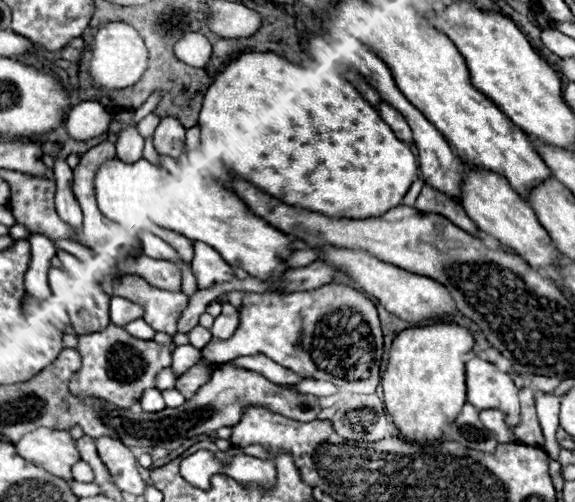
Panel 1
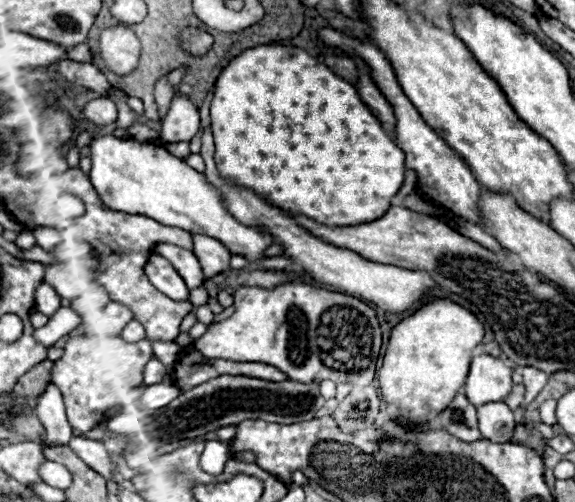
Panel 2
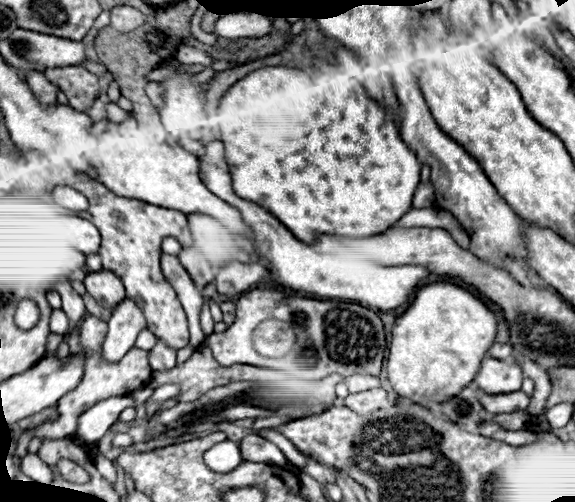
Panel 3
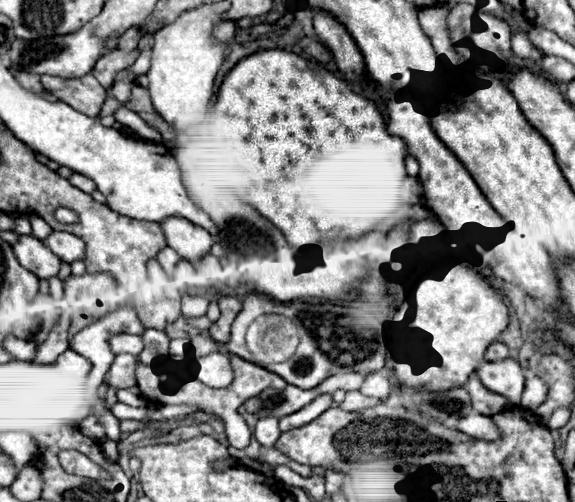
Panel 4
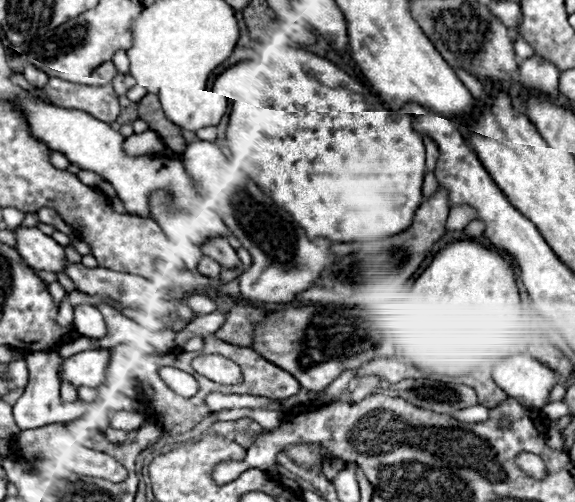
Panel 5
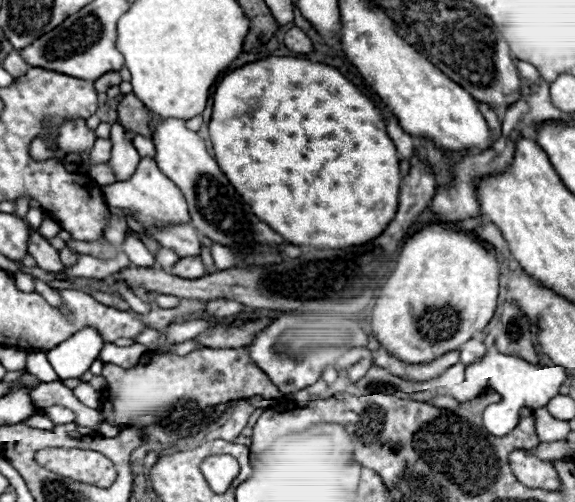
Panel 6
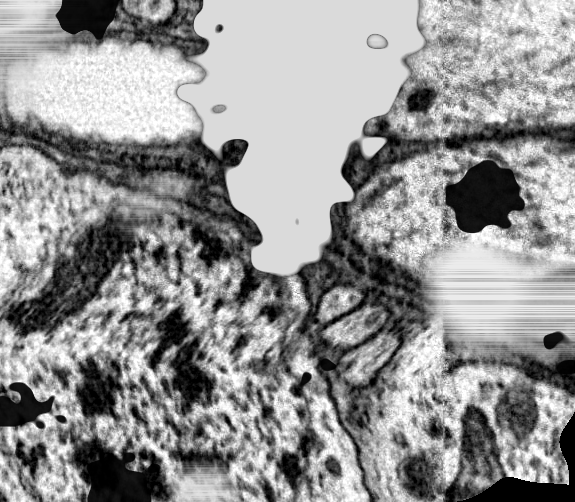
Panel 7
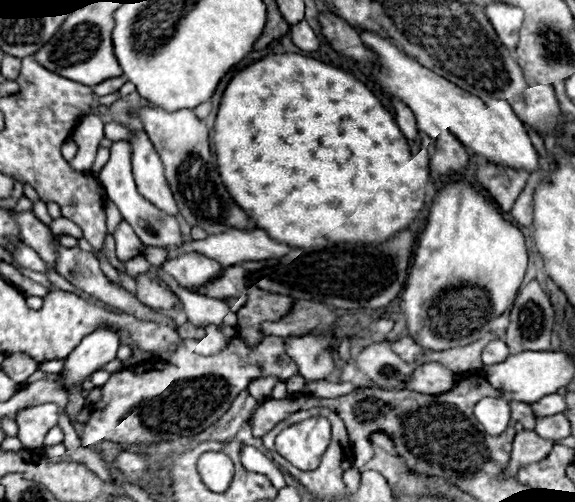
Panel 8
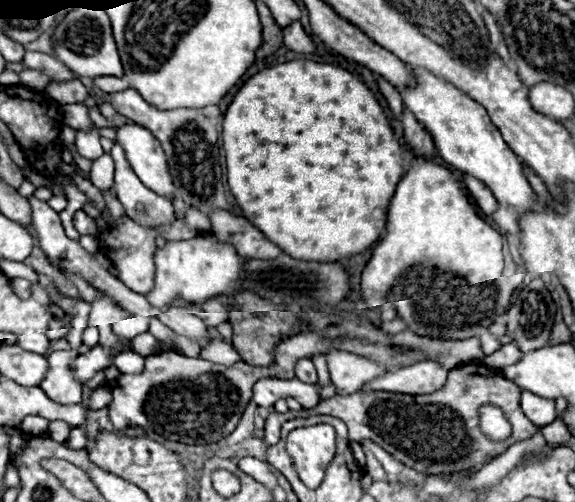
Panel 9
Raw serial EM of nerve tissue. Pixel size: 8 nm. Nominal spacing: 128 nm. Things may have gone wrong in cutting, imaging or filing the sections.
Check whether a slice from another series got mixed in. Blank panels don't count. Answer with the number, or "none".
7

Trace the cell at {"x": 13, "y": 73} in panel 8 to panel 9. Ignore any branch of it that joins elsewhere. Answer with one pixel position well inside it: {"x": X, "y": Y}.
{"x": 13, "y": 51}

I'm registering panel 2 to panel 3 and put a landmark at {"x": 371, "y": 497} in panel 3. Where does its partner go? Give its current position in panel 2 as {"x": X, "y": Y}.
{"x": 358, "y": 501}

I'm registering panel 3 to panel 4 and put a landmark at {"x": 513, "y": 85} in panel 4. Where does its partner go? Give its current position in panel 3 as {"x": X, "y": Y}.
{"x": 520, "y": 78}

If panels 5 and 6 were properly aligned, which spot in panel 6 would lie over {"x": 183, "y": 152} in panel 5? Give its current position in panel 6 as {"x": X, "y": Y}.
{"x": 163, "y": 147}

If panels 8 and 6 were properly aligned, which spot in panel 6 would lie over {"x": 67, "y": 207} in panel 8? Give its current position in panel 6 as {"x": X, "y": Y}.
{"x": 59, "y": 203}

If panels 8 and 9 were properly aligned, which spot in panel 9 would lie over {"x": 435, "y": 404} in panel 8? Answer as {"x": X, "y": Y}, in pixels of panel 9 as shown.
{"x": 436, "y": 411}

